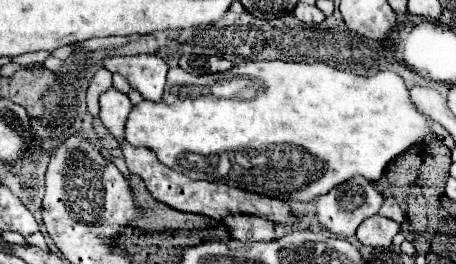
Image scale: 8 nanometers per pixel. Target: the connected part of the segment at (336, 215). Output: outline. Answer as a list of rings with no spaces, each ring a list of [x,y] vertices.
[[[358,176],[358,178],[346,180],[344,184],[332,188],[328,194],[318,196],[316,198],[316,218],[318,218],[318,224],[322,228],[326,228],[328,232],[332,232],[336,236],[350,238],[356,234],[356,228],[358,228],[358,224],[362,224],[362,220],[378,214],[382,200],[384,200],[382,194],[376,192],[368,180]]]

